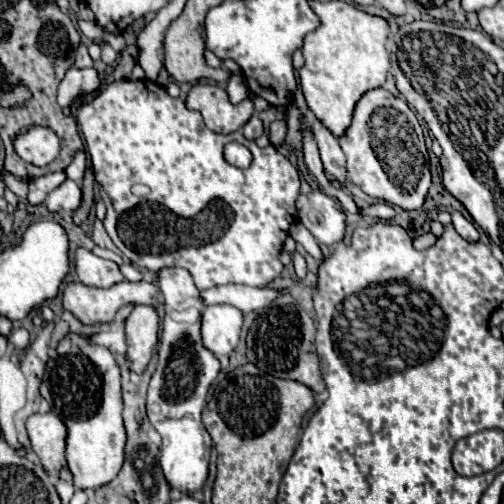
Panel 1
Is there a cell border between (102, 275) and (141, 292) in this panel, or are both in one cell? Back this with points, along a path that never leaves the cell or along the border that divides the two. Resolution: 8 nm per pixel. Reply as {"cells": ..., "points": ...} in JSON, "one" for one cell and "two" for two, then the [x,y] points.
{"cells":"two","points":[[79,282],[94,287],[110,288],[114,285],[117,285],[118,283],[123,283],[124,281],[127,281]]}

